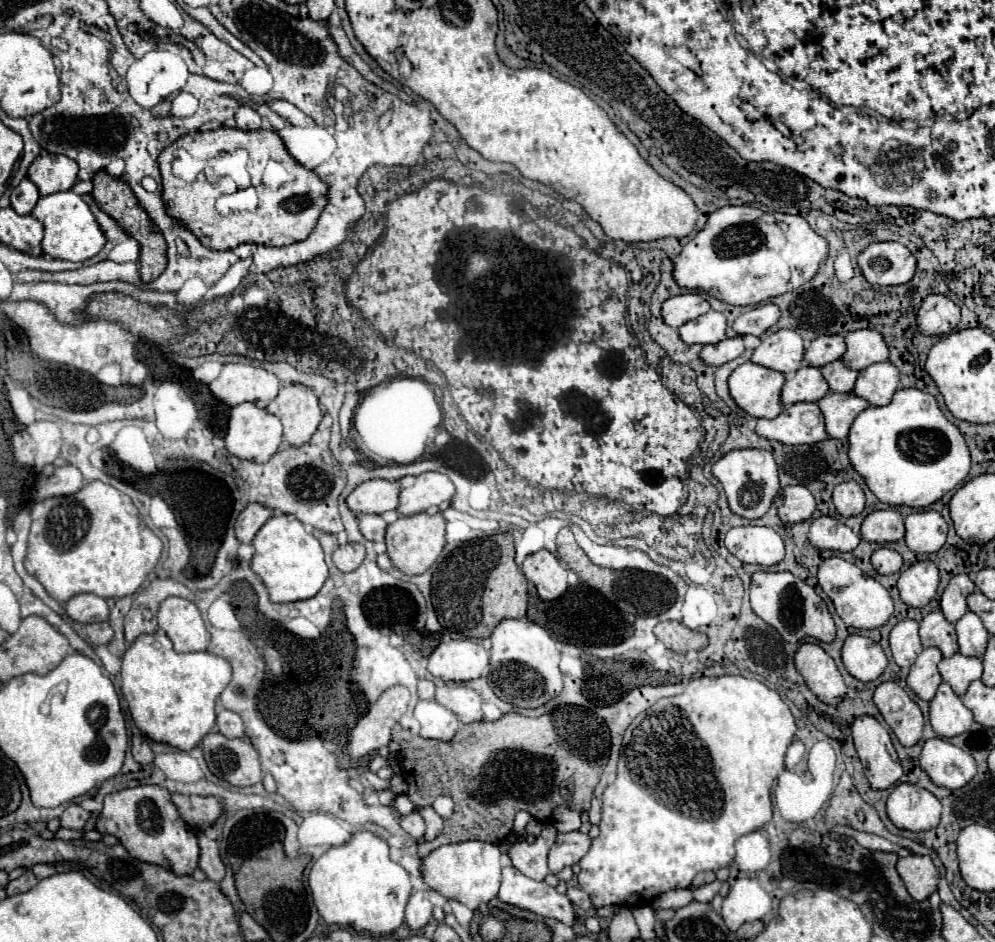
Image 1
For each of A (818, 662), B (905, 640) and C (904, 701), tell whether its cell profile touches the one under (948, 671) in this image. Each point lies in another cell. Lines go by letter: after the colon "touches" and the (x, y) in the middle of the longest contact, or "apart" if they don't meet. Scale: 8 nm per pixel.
A: apart
B: apart
C: apart

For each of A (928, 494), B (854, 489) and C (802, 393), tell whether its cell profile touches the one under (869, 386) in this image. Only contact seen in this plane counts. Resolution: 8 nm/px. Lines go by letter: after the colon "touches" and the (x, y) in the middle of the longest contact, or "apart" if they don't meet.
A: touches (890, 400)
B: apart
C: apart

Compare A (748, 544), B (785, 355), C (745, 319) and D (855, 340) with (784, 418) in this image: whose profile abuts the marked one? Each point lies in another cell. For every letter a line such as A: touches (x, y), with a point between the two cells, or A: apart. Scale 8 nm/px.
A: apart
B: apart
C: apart
D: apart

